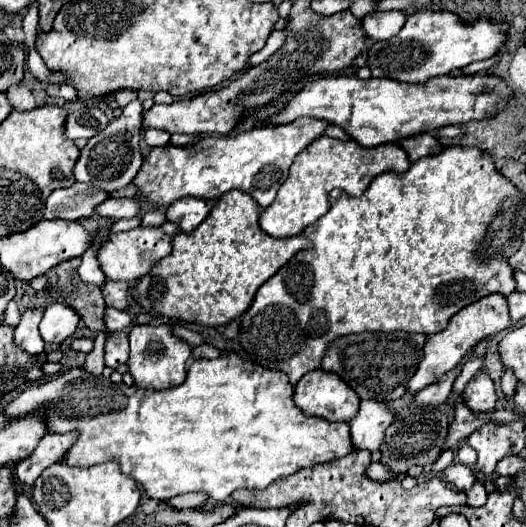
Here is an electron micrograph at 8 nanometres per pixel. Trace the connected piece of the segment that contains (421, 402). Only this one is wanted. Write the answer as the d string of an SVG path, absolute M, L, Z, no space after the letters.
M468 356L454 370L450 370L448 374L444 374L434 386L428 386L428 388L420 390L416 394L416 398L414 398L414 406L440 406L440 404L444 404L448 400L450 390L452 390L454 378L456 378L456 374L460 372L460 368L464 366L466 360L468 360Z

